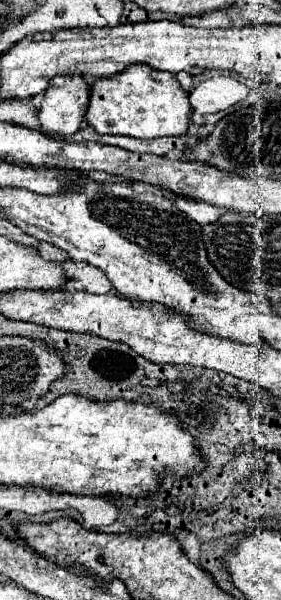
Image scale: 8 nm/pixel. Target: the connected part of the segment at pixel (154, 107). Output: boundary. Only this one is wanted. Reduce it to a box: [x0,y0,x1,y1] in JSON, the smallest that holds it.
[85,66,191,138]

